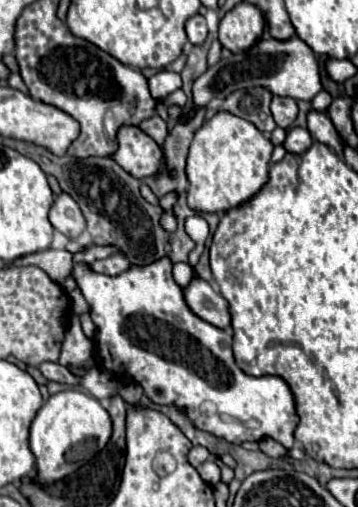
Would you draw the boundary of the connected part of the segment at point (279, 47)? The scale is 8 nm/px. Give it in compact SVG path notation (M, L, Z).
M270 35L266 37L268 39L260 39L248 51L230 55L228 59L212 65L204 75L200 75L192 87L196 105L208 105L212 97L226 97L236 89L256 87L256 85L262 85L280 97L292 97L292 99L311 102L322 91L318 61L314 51L310 51L310 47L302 43L298 37L290 37L282 41Z

